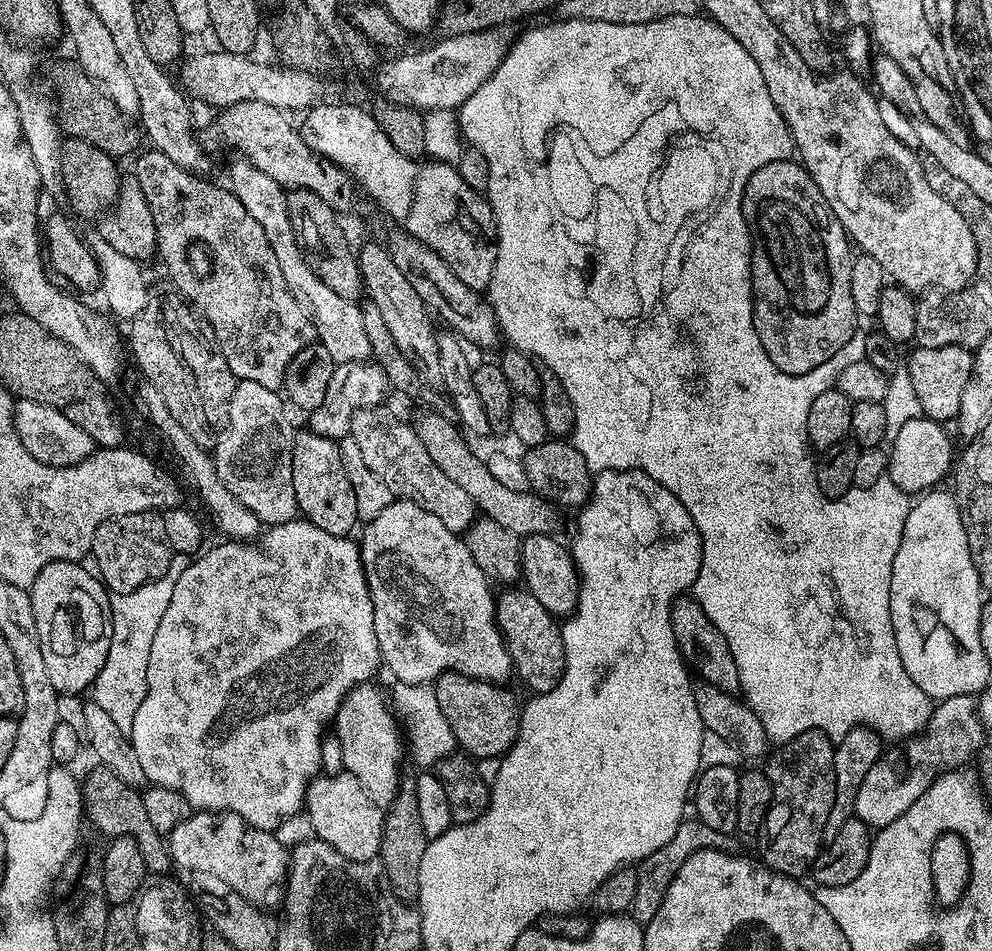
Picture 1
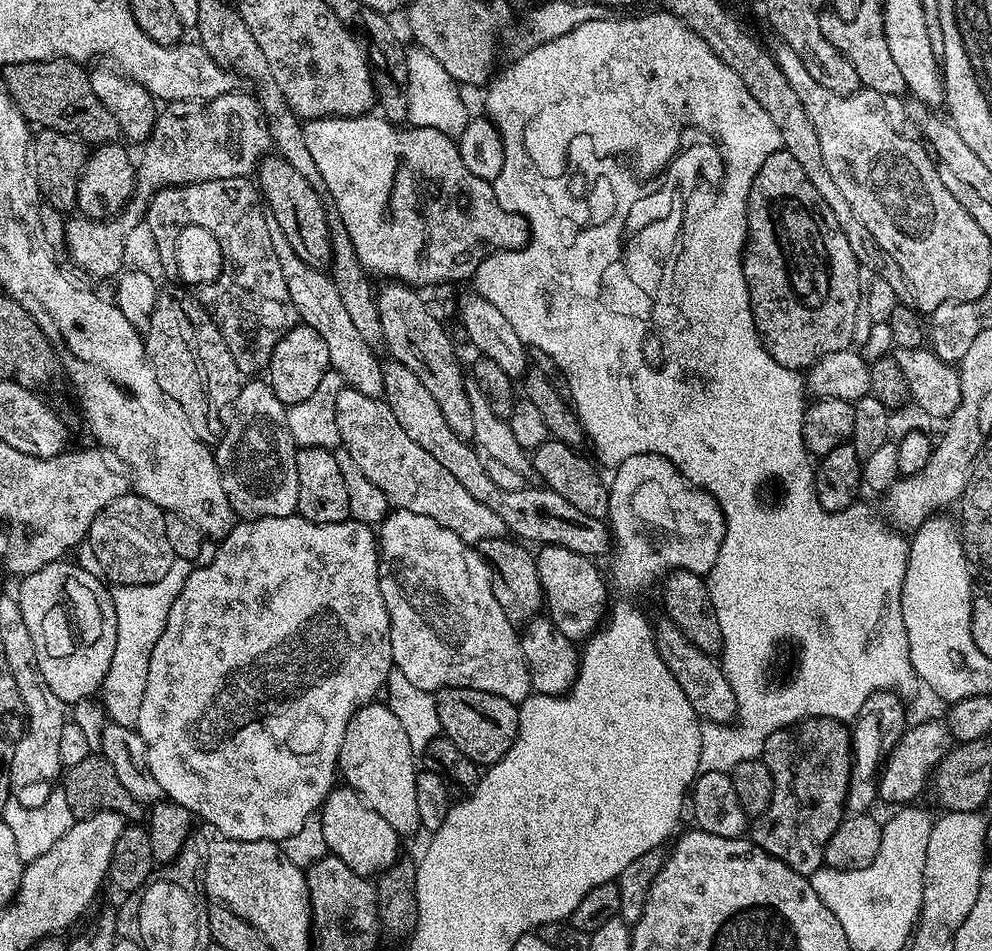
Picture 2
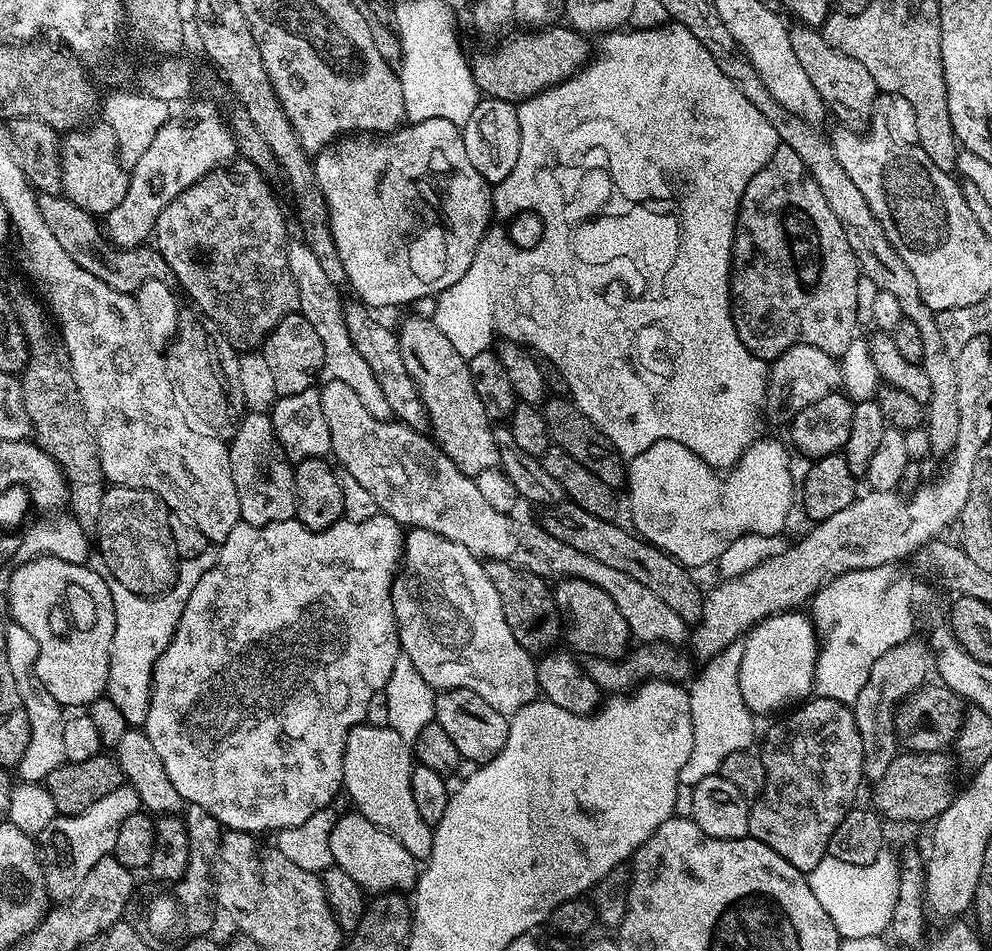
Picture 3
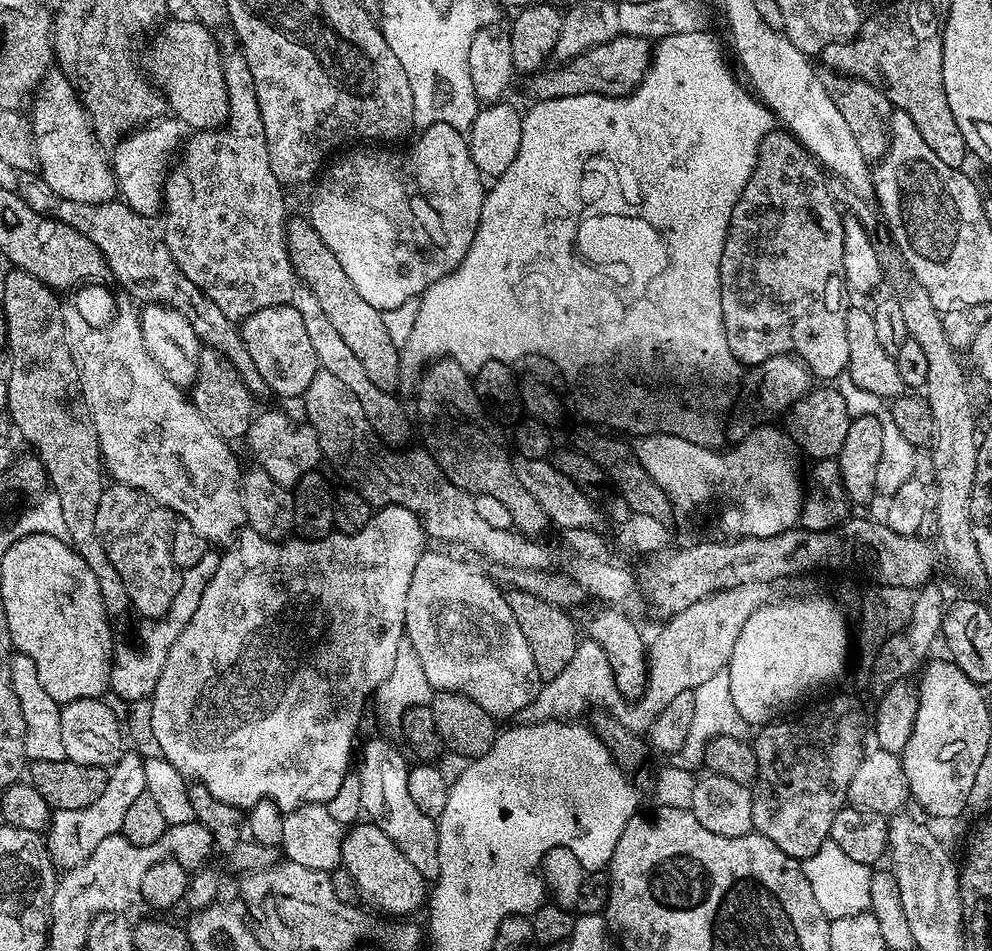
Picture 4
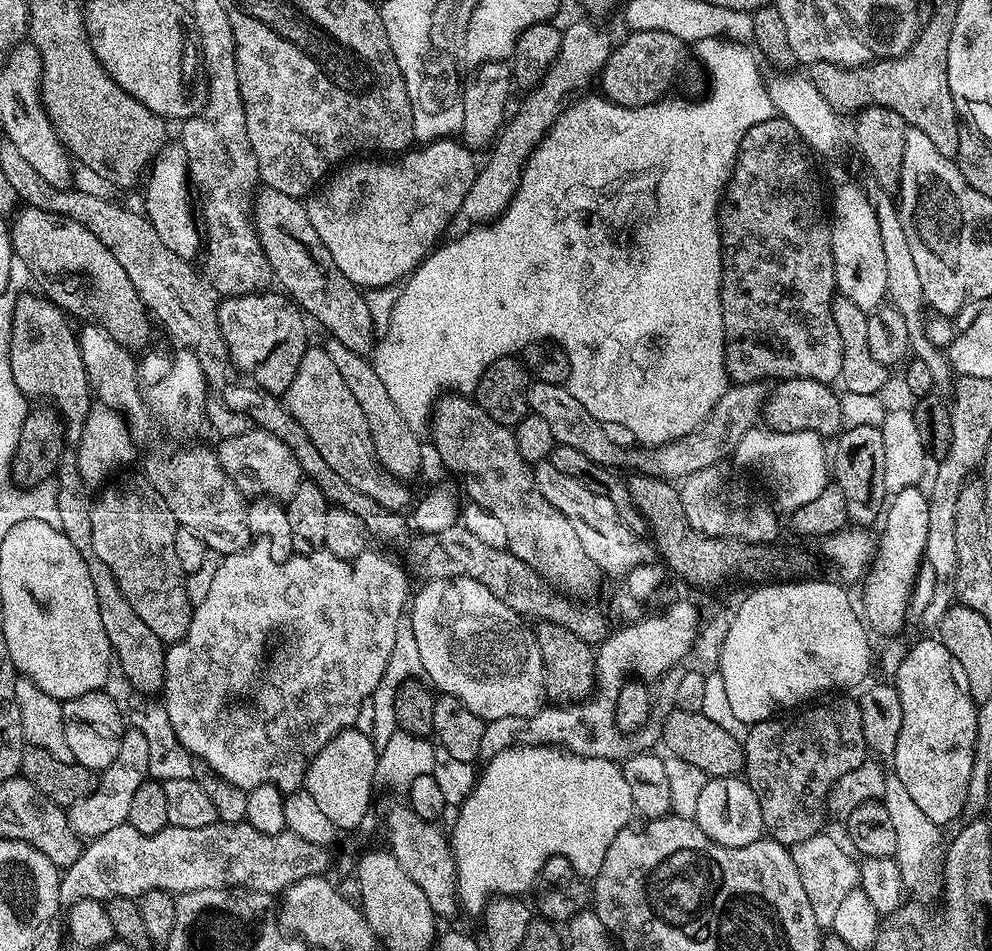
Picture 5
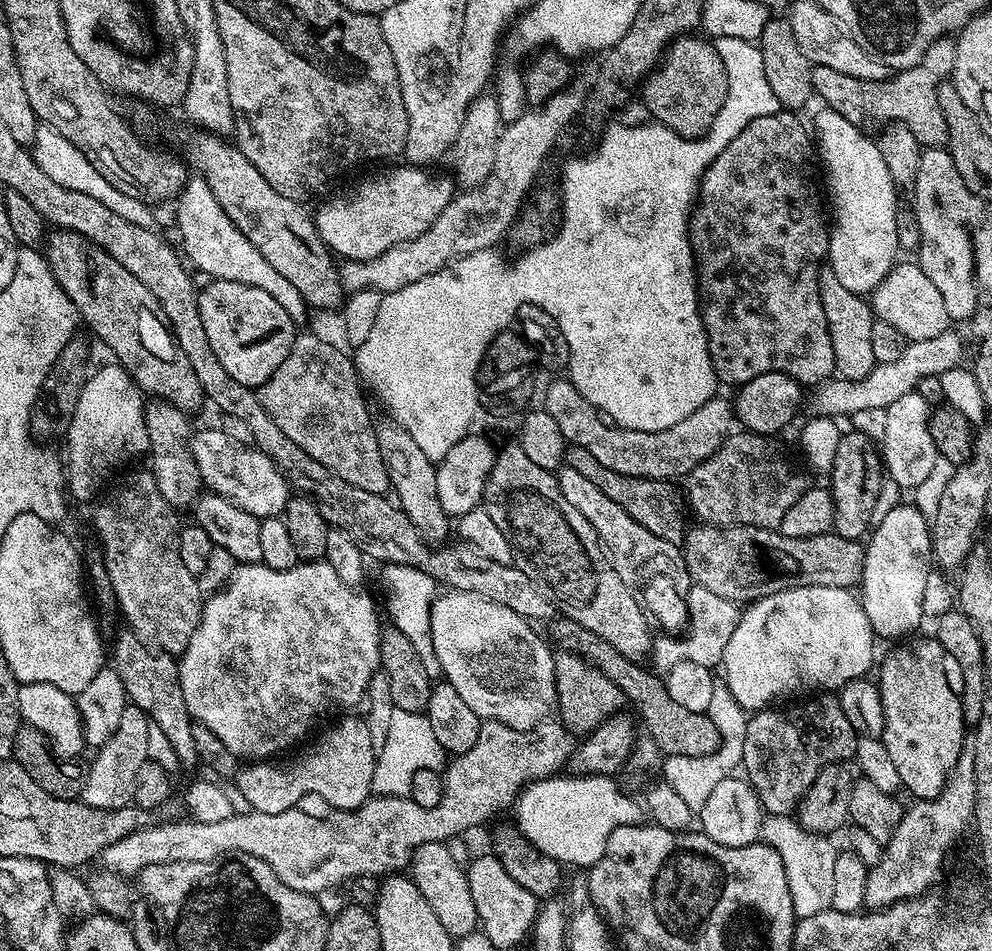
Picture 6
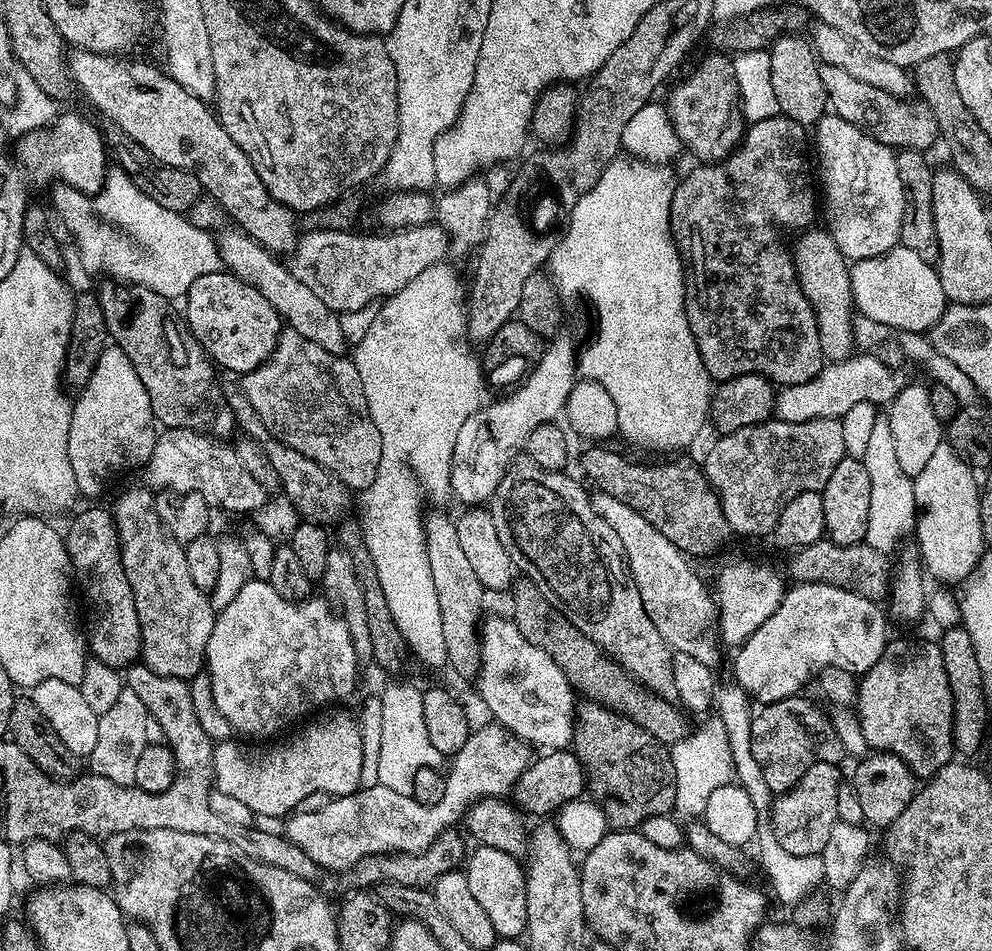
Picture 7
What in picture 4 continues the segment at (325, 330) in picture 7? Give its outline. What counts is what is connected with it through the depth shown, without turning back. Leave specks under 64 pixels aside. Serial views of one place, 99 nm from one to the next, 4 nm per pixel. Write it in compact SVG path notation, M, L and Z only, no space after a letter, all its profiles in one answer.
M159 118L153 120L152 123L147 126L141 126L127 133L127 135L113 147L117 148L114 149L113 152L110 152L112 173L116 176L116 186L119 195L122 197L123 203L131 206L140 216L152 218L155 217L154 214L156 211L156 215L161 211L162 189L166 183L164 163L167 162L168 155L170 155L172 151L175 153L177 149L181 147L182 137L185 135L185 132L185 125L181 124L179 120L175 118Z

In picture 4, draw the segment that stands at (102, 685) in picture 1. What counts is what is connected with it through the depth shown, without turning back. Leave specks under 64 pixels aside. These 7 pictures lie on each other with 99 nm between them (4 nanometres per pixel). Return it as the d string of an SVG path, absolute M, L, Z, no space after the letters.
M209 550L202 554L201 560L195 566L183 569L178 594L174 594L174 602L170 602L170 608L165 616L159 620L144 620L140 628L140 644L144 648L120 648L114 652L114 666L108 670L108 686L111 692L118 694L118 698L135 702L135 700L147 701L152 691L158 686L158 678L162 674L162 666L166 666L166 658L170 646L182 634L182 630L194 618L194 610L198 610L198 602L202 598L202 590L214 578L214 570L218 570L218 562L221 553Z

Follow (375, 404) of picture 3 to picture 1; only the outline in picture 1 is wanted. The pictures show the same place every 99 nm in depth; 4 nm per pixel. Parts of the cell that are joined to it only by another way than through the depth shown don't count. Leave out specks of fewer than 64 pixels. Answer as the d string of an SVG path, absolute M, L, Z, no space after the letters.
M236 158L228 176L232 179L230 191L236 195L238 202L242 202L242 206L246 206L246 214L251 214L254 222L262 226L266 242L274 252L274 258L278 258L278 266L282 269L282 278L286 278L290 294L294 294L298 306L312 321L315 339L326 346L330 358L334 358L337 364L367 361L372 351L366 339L360 304L334 294L307 264L305 251L297 243L296 232L292 228L290 211L287 209L288 192L284 185L274 182L270 174L262 174L258 166L243 158Z

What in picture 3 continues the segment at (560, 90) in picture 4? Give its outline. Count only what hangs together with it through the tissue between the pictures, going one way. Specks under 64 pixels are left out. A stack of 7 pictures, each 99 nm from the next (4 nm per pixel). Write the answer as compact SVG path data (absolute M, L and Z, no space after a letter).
M548 26L543 30L520 30L524 32L510 35L499 44L496 56L486 52L473 55L470 62L472 77L481 93L493 100L529 100L540 92L547 92L556 84L563 84L575 72L579 72L589 59L588 44L584 41L587 39L574 28L552 27Z

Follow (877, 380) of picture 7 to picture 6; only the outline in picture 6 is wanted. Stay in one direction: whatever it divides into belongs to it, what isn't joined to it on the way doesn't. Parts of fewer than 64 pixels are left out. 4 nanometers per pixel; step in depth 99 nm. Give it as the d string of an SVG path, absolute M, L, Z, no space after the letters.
M949 330L938 334L938 338L922 338L921 340L909 340L906 350L902 350L902 355L894 362L882 362L876 364L874 370L870 370L870 374L866 374L866 378L861 380L845 380L843 378L832 378L827 382L819 385L815 389L816 392L811 393L810 404L812 400L813 413L816 416L827 416L829 418L851 417L852 413L858 410L874 410L875 408L888 408L890 402L894 402L897 398L902 398L902 394L910 394L915 392L918 381L922 378L930 378L931 376L941 376L946 370L961 367L964 356L964 344L960 341L960 336L955 330Z

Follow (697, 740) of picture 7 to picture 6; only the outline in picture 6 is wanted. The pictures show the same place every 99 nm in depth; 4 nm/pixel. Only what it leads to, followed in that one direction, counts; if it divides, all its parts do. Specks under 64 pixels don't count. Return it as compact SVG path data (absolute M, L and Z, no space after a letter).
M723 682L716 684L706 713L718 730L719 747L709 755L674 755L663 759L665 783L673 786L679 796L685 800L686 806L689 806L693 812L699 812L706 804L706 799L710 798L710 793L718 782L729 779L735 773L733 771L739 769L744 757L748 716L744 709L738 706L727 684Z

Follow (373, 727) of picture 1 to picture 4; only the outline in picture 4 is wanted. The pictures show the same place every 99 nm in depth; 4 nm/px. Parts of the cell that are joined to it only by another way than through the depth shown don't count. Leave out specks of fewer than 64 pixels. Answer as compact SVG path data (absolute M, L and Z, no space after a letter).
M391 739L372 740L364 749L359 749L358 764L360 760L360 807L363 815L375 824L390 842L398 848L406 858L420 871L425 878L431 877L436 870L438 858L438 838L436 830L437 821L426 818L418 806L414 806L410 798L410 789L406 787L408 781L409 761L404 761L405 753L391 744Z

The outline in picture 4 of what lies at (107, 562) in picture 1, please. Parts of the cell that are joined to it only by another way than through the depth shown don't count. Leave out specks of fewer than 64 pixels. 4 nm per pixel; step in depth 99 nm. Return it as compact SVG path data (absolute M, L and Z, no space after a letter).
M109 483L102 494L102 502L98 502L98 510L94 518L98 538L114 570L118 570L118 578L122 578L122 586L126 586L129 605L133 609L137 608L144 620L159 620L161 616L165 616L170 608L170 602L174 602L174 594L178 594L182 572L176 567L174 558L170 554L168 541L172 537L173 519L173 513L164 505L153 500L142 490L131 488L129 484Z

